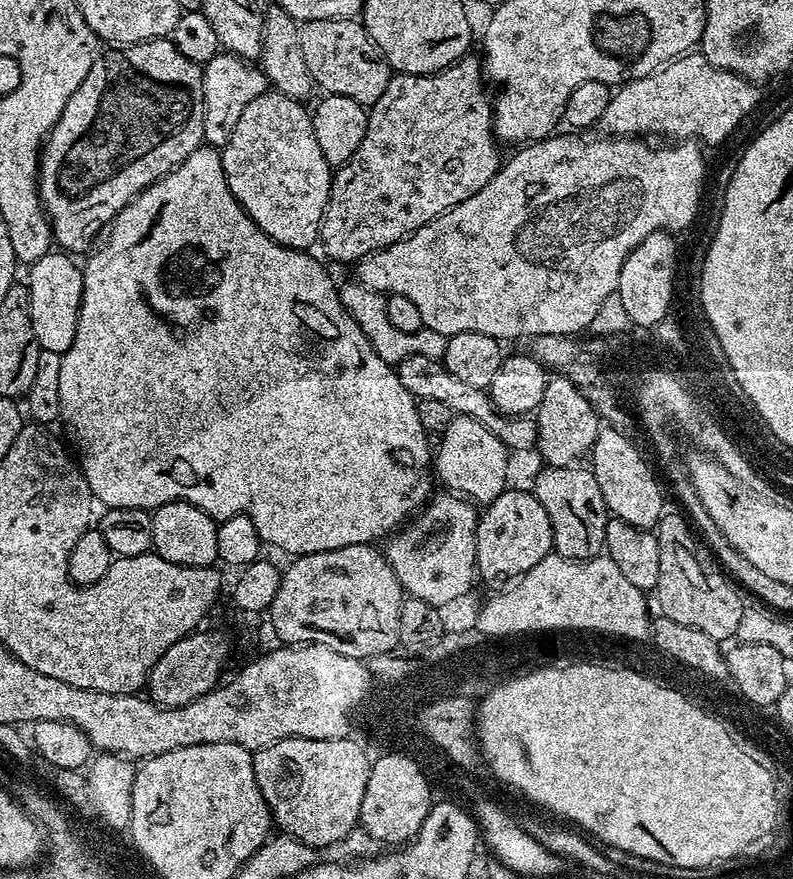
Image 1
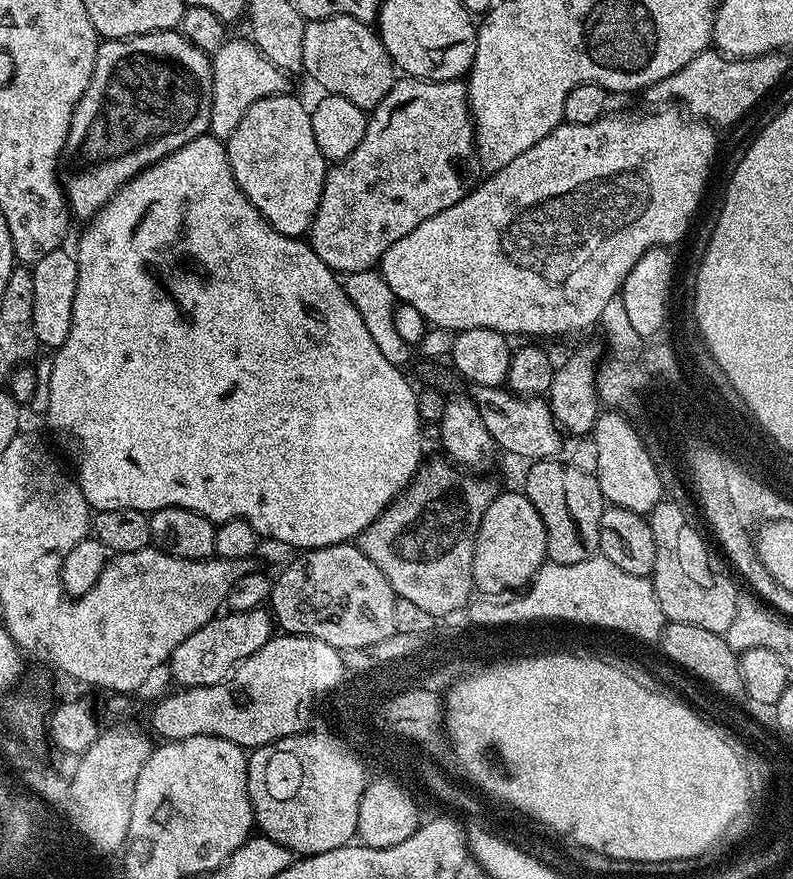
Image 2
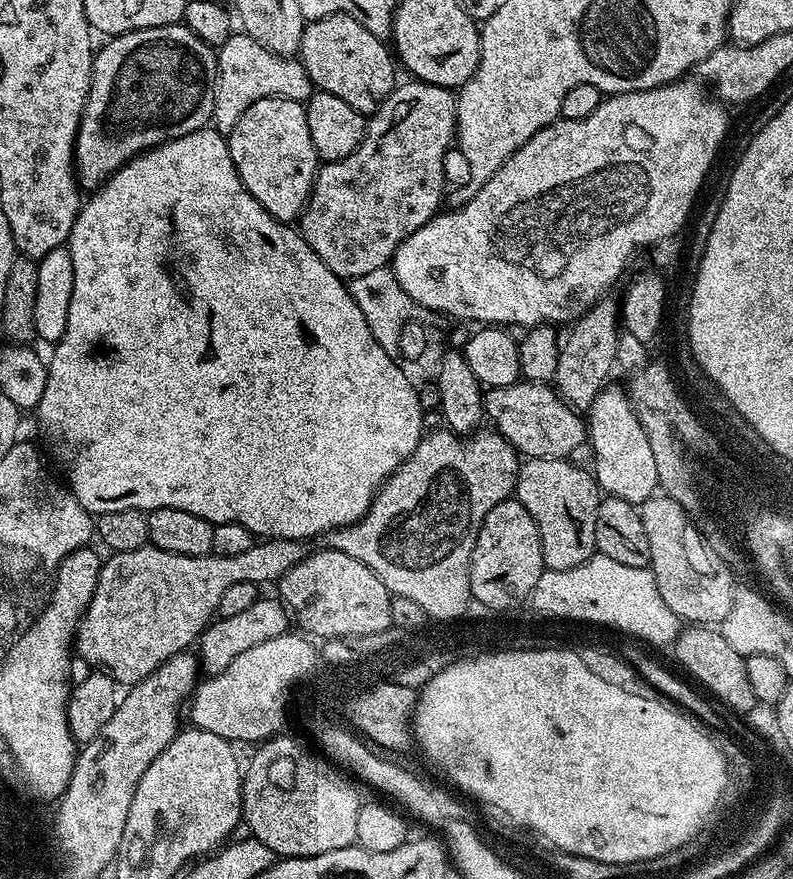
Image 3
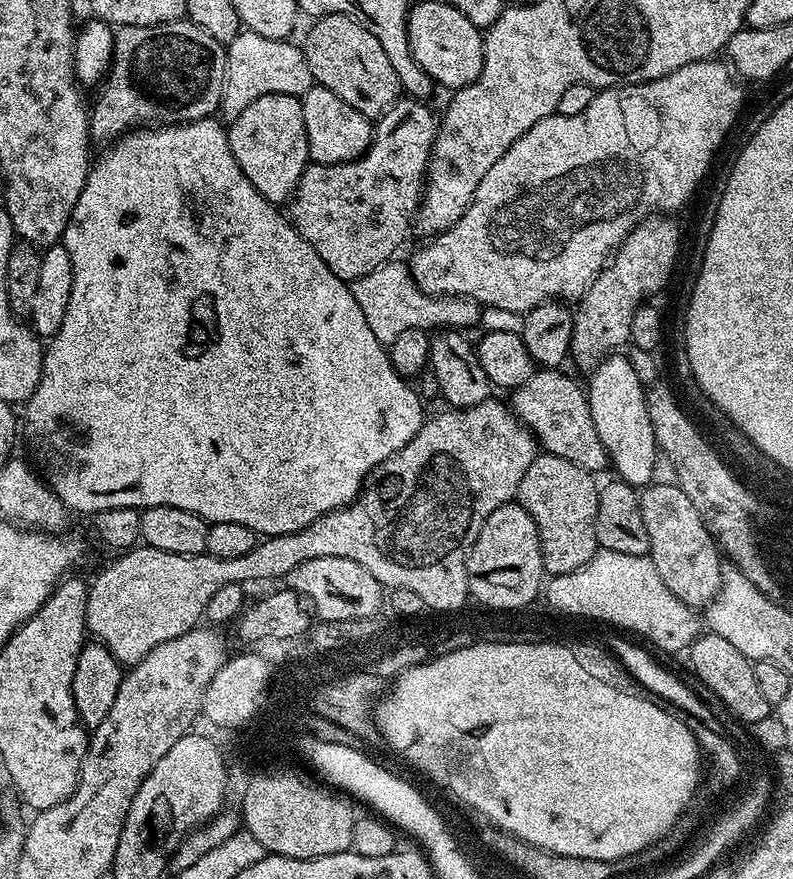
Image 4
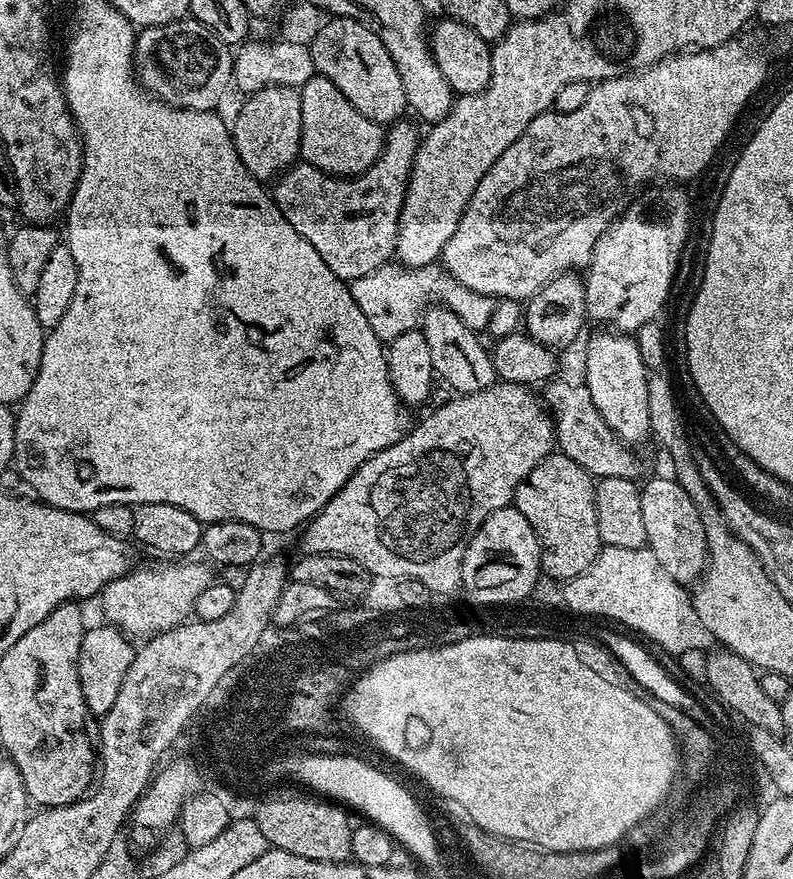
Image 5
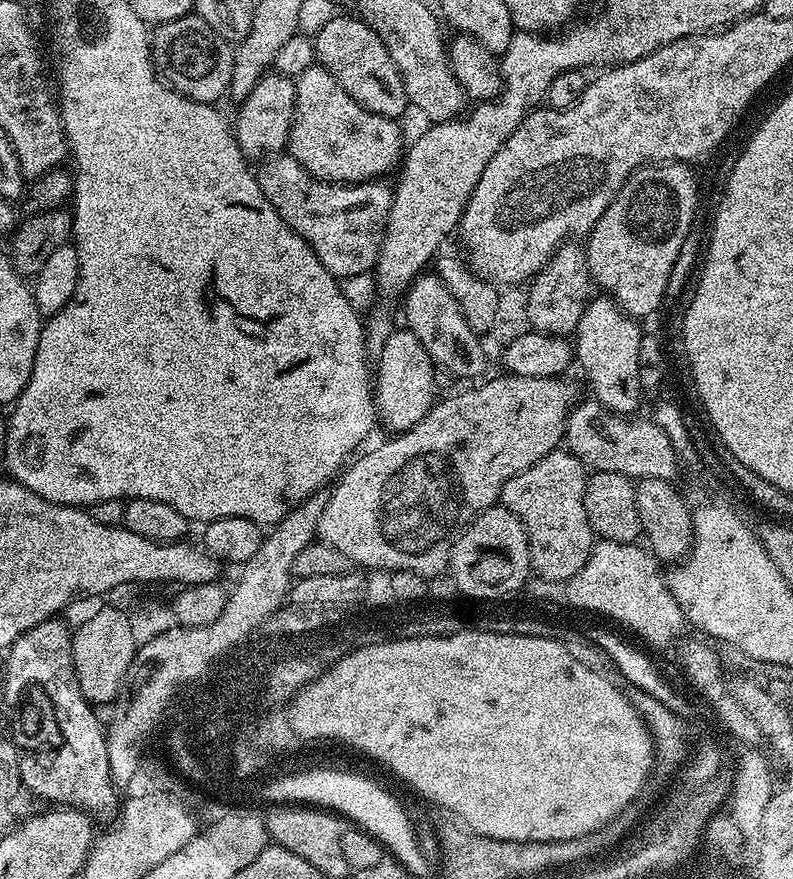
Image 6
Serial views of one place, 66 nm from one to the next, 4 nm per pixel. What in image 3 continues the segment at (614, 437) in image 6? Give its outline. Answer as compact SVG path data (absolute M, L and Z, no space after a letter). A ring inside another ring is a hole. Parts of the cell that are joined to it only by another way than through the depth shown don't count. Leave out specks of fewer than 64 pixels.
M521 379L519 382L505 388L490 388L483 393L482 403L487 423L495 431L510 442L510 446L516 449L521 457L549 456L551 460L562 460L571 457L571 452L576 452L586 444L586 420L577 409L573 408L551 383L539 380Z

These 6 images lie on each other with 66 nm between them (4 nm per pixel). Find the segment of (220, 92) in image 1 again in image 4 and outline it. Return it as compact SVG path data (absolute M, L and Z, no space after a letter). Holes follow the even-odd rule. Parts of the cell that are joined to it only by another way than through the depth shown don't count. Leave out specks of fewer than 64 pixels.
M242 30L226 45L226 70L224 71L224 94L222 97L222 112L228 118L242 114L254 98L262 98L266 94L290 94L303 98L314 86L310 65L306 63L306 54L299 43L292 44L291 39L275 40L262 38L262 34Z

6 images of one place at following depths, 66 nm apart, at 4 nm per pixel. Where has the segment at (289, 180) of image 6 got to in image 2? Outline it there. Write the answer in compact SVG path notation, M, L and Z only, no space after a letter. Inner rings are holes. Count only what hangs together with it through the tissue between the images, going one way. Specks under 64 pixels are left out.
M397 79L395 86L390 90L390 94L386 94L386 98L382 98L382 102L378 102L378 106L371 109L368 116L366 134L362 138L362 142L358 142L356 149L347 158L333 163L329 167L327 174L324 175L322 198L318 202L318 210L314 214L310 229L310 243L314 254L318 254L318 258L322 258L322 262L326 262L326 266L337 274L366 272L375 269L379 265L380 259L386 254L386 250L390 250L390 246L394 246L394 242L398 242L398 238L406 238L406 234L410 234L410 230L414 230L414 226L422 226L422 222L426 222L426 218L434 218L434 214L454 206L465 196L466 187L464 188L463 178L456 173L455 160L464 160L467 156L471 157L473 152L474 129L472 127L472 111L468 109L468 86L463 79Z

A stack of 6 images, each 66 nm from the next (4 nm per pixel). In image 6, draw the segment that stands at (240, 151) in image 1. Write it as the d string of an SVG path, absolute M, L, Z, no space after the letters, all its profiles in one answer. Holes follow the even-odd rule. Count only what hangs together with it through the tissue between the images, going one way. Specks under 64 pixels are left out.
M266 74L254 86L247 99L239 105L240 113L234 119L238 146L252 162L263 162L281 155L288 147L292 119L296 113L296 82L291 76Z

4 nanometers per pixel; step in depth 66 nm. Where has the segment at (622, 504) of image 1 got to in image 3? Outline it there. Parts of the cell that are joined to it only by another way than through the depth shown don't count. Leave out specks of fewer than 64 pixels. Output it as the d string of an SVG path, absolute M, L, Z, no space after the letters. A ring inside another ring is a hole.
M605 386L600 393L596 395L594 398L594 402L592 403L592 407L587 409L586 412L586 436L590 441L590 448L592 444L592 456L596 459L596 468L594 467L594 475L596 478L596 483L600 485L601 489L609 496L617 496L620 499L625 499L628 503L632 503L635 506L639 506L642 501L646 498L650 498L657 491L658 488L658 471L657 471L657 463L654 462L653 451L650 448L650 441L646 436L646 431L642 428L642 422L639 420L637 414L633 410L630 401L628 401L628 395L625 392L623 387L616 386L616 388L612 388L612 386Z

